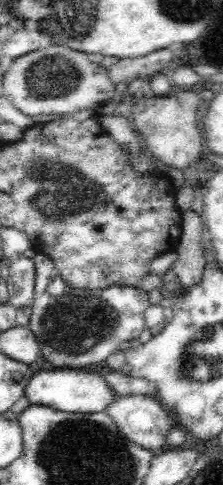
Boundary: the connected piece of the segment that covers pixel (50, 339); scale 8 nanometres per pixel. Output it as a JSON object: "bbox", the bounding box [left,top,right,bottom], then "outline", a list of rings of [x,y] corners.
{"bbox":[30,252,151,368],"outline":[[[36,252],[32,258],[34,272],[34,297],[30,306],[33,314],[30,320],[30,329],[36,336],[40,346],[40,355],[51,362],[56,368],[83,368],[83,366],[101,366],[116,351],[121,342],[137,338],[143,331],[144,312],[151,306],[148,293],[137,287],[111,286],[105,289],[77,290],[69,288],[59,278],[54,262],[47,255]]]}

